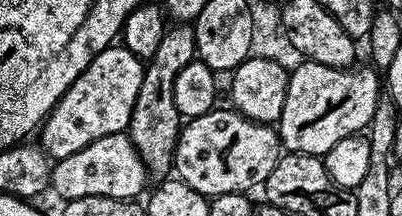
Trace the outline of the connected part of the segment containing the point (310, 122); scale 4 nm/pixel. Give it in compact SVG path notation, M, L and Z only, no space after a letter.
M306 61L290 72L285 109L281 109L277 124L282 150L292 155L322 157L341 141L341 137L358 135L369 128L381 92L381 79L370 66L367 67L355 71Z

